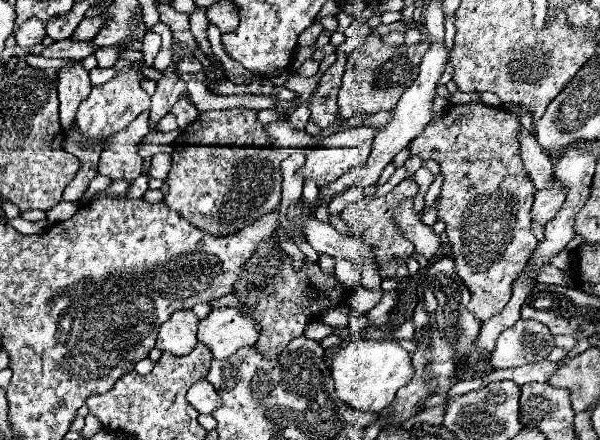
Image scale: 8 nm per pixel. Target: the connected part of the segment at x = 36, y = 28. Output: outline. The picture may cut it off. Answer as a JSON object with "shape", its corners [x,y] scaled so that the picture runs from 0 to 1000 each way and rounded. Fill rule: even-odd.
{"shape":[[[47,43],[43,52],[37,52],[27,66],[27,93],[33,107],[63,102],[63,98],[70,98],[73,80],[77,80],[77,52],[70,52],[63,43]]]}

